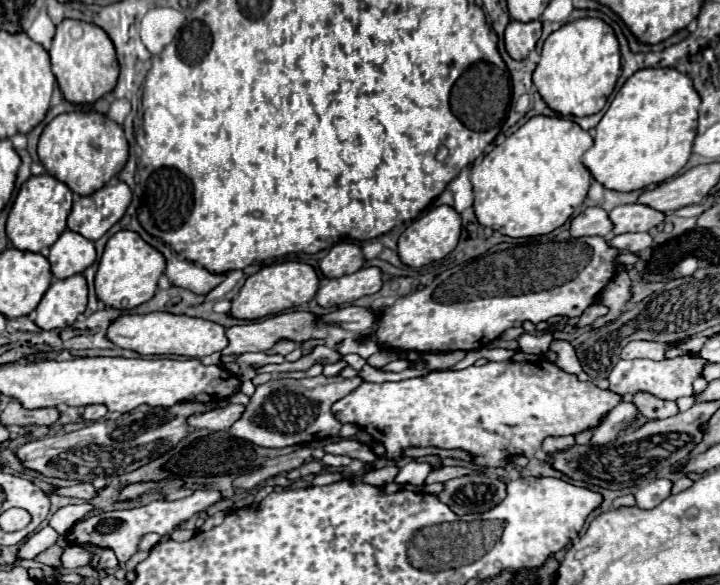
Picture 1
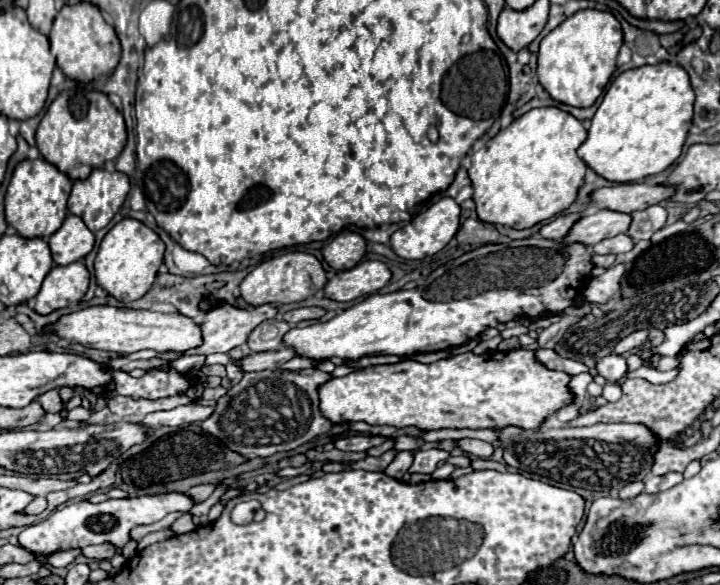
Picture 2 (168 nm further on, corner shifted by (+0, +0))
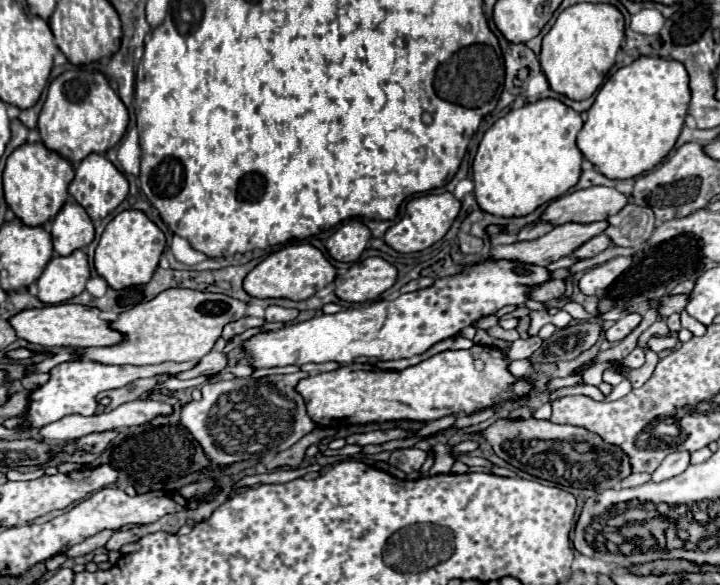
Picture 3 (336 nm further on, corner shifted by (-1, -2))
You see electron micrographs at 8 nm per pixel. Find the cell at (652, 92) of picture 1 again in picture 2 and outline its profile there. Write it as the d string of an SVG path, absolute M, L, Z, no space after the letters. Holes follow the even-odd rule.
M654 64L640 66L622 72L606 90L604 100L598 112L592 118L592 126L588 130L586 142L578 148L578 156L602 178L614 184L638 182L646 176L654 176L670 168L682 154L682 146L686 142L688 130L694 118L694 90L690 86L688 74L682 66L676 64Z

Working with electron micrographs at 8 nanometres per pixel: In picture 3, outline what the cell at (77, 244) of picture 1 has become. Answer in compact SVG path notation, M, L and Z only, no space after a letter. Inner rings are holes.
M73 200L65 202L51 222L53 248L61 256L69 256L69 252L85 248L93 240L93 234L95 230L91 218L87 216L85 208Z

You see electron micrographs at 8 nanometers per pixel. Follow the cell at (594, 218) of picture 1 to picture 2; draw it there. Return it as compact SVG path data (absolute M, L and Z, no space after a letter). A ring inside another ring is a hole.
M562 214L558 218L554 218L550 224L542 226L540 234L544 238L554 238L554 240L562 240L568 236L568 232L572 230L572 226L582 218L582 214Z

